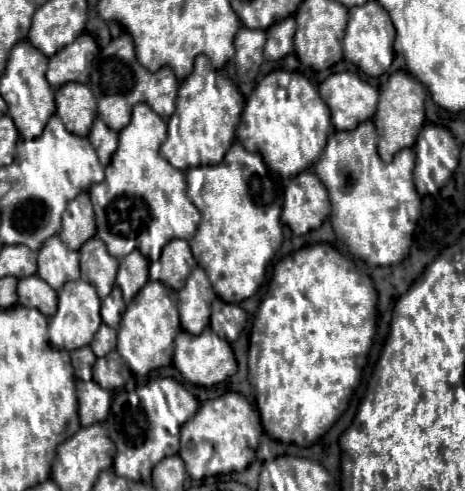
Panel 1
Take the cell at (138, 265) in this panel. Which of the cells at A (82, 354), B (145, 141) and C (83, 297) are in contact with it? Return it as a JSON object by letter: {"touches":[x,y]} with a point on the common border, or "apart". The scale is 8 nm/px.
{"A":"apart","B":{"touches":[143,255]},"C":"apart"}

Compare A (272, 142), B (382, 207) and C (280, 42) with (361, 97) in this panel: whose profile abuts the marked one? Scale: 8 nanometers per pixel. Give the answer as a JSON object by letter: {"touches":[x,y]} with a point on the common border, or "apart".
{"A":{"touches":[326,105]},"B":{"touches":[348,129]},"C":"apart"}

